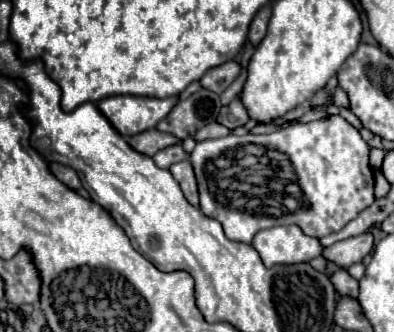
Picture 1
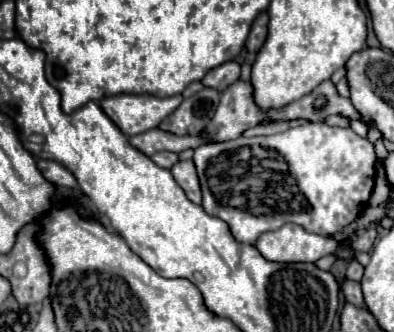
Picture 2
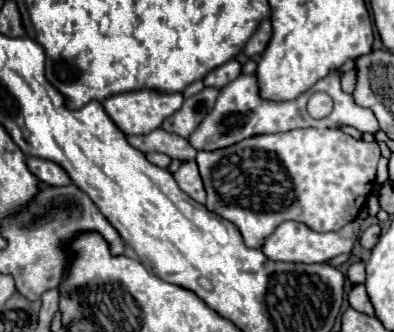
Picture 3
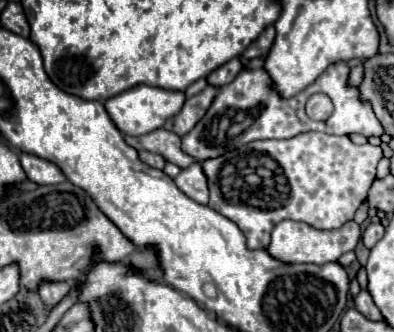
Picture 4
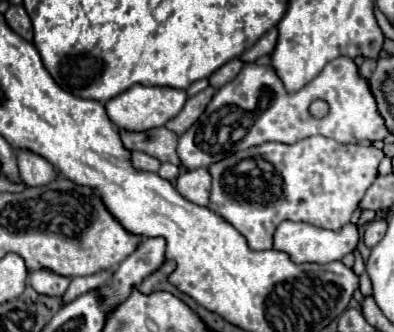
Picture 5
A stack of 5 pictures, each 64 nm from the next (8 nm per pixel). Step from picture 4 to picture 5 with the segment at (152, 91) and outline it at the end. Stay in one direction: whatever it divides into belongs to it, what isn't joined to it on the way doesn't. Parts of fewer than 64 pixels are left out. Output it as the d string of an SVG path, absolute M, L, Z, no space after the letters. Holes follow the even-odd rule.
M136 84L136 86L132 86L132 88L128 88L126 92L114 96L112 100L108 100L108 102L106 102L106 112L108 112L110 120L116 124L118 130L144 132L144 130L150 130L150 128L164 126L170 118L174 118L174 116L182 110L186 98L188 98L188 96L186 96L186 90Z

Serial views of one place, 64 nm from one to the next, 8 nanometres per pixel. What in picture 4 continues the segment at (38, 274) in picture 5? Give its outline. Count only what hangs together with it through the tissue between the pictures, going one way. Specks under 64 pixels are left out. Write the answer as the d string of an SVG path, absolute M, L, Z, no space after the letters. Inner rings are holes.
M60 282L60 284L42 284L38 294L40 294L46 310L52 310L68 294L68 290L70 290L70 284L66 284L66 282Z

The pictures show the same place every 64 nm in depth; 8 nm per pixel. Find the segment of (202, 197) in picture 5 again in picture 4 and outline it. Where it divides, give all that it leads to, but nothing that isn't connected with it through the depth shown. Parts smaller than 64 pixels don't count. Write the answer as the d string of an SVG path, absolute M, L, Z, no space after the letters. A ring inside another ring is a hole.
M198 162L180 170L180 174L174 178L174 182L186 196L196 200L198 204L208 202L208 184L206 184L206 176L204 176Z

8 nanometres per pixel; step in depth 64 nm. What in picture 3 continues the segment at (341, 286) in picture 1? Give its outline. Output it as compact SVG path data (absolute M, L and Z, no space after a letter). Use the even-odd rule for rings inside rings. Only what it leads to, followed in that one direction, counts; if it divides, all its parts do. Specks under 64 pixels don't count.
M356 284L356 286L350 288L350 292L348 292L348 302L350 302L350 306L352 306L354 310L364 312L364 314L368 314L368 316L374 316L374 308L372 308L372 304L370 304L370 300L368 300L368 294L366 294L366 290L364 290L364 284Z

